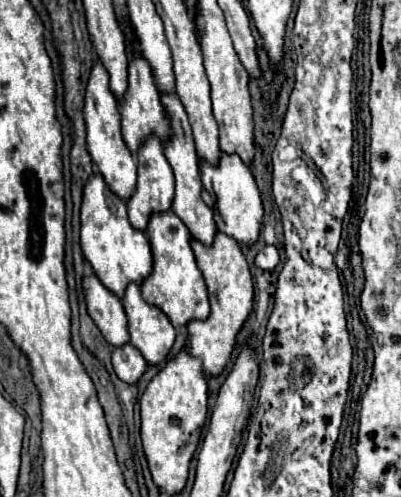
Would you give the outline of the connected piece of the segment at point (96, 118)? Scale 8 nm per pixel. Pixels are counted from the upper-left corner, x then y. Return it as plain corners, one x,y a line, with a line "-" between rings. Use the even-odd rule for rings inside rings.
97,62
91,70
91,78
87,84
85,94
85,108
83,108
85,124
87,124
87,150
91,154
91,160
95,162
99,174
105,178
105,184
119,196
121,200
129,200
135,192
135,178
137,178
137,164
135,156
127,150
123,138
121,138
121,114
117,98
109,90
109,74
105,68

